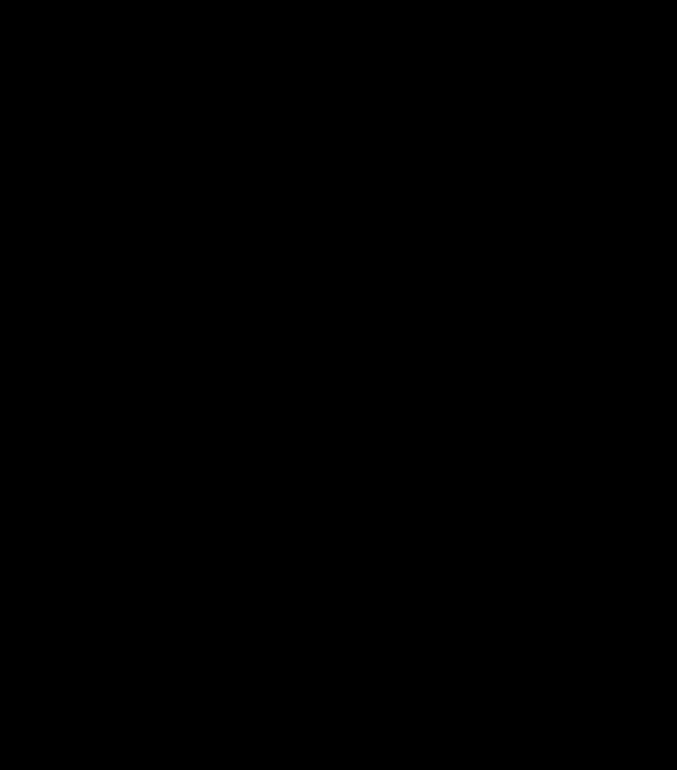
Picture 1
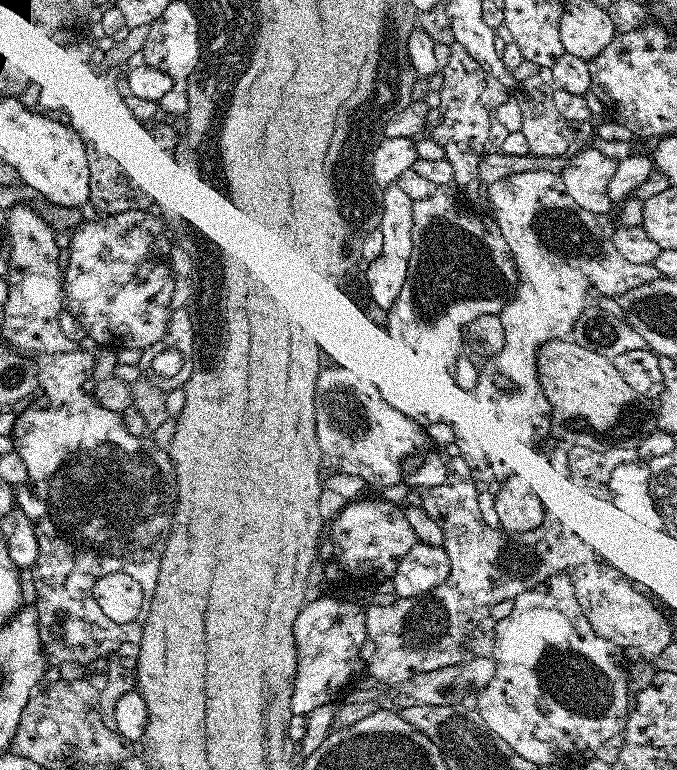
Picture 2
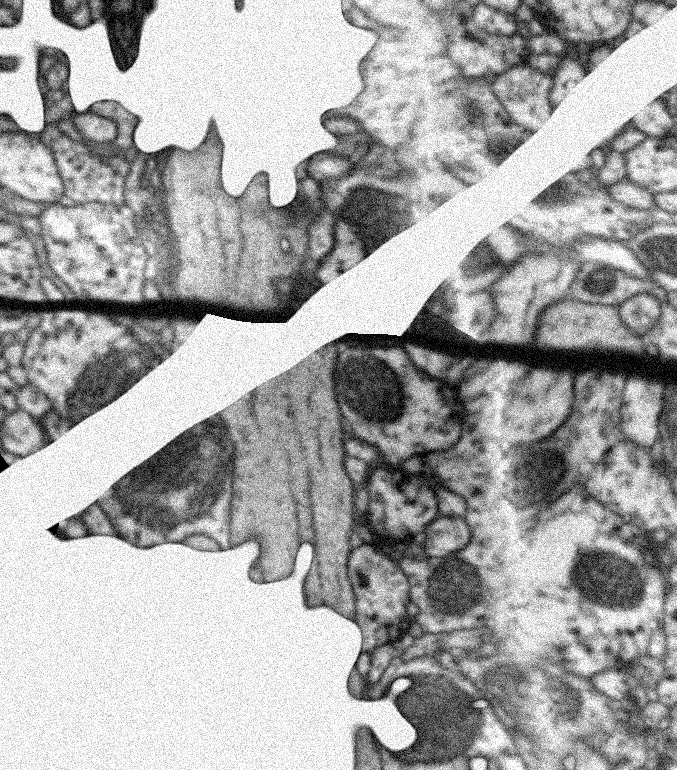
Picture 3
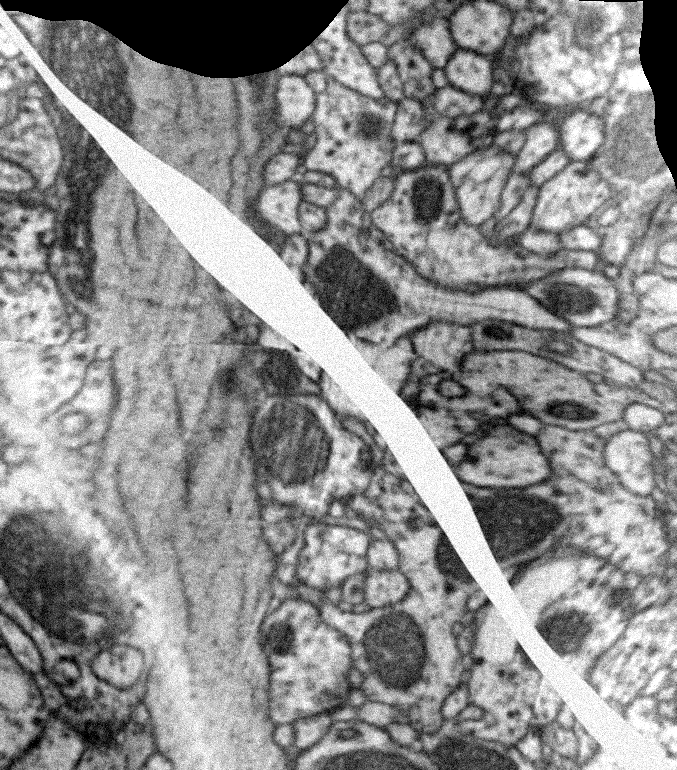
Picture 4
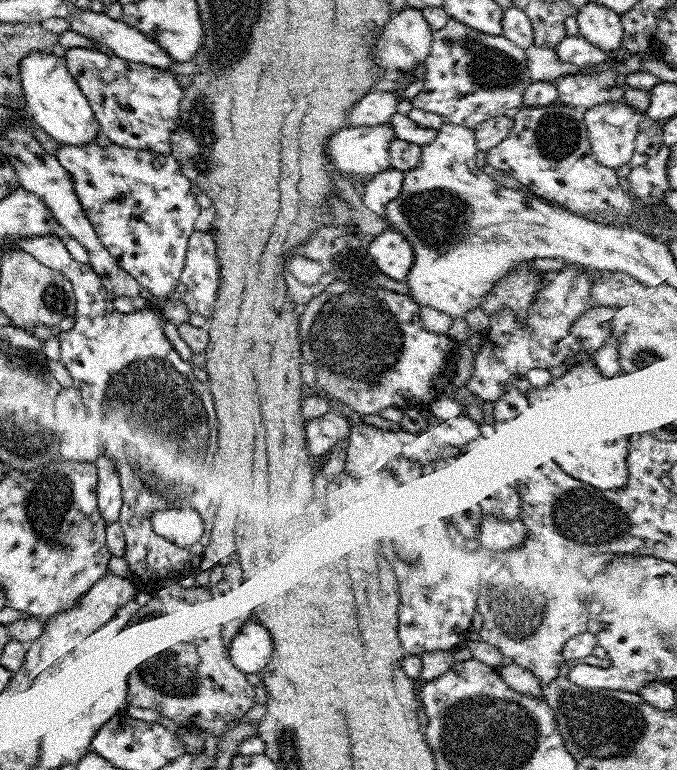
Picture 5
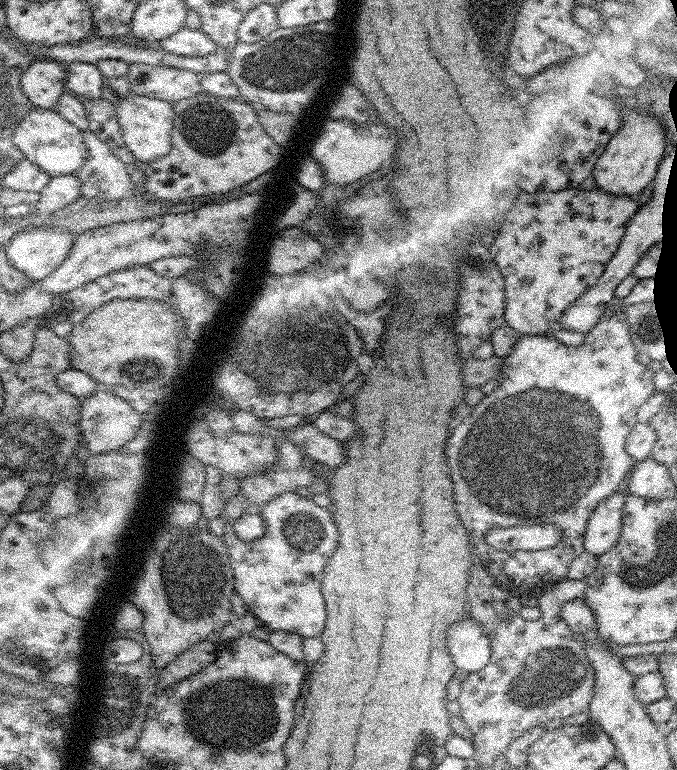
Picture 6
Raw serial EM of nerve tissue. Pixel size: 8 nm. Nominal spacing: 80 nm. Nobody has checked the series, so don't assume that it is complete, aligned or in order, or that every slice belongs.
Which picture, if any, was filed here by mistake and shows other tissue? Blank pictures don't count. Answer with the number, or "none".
none

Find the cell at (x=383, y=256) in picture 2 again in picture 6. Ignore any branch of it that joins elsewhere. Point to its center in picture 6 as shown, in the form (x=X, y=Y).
(x=296, y=247)

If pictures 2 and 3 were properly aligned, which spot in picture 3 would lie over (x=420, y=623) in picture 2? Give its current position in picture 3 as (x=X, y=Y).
(x=452, y=581)

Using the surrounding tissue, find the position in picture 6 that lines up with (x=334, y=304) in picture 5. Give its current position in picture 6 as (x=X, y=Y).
(x=322, y=322)

